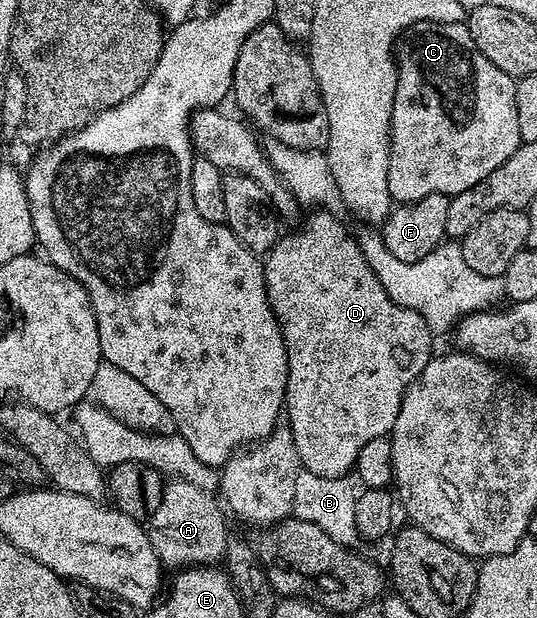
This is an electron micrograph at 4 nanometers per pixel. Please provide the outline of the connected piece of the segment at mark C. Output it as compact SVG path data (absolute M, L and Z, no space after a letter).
M425 22L410 32L404 33L397 46L397 65L399 67L399 79L397 80L397 92L393 100L393 116L391 117L391 159L389 160L389 192L392 203L406 204L425 200L425 196L434 194L460 194L465 188L473 188L473 184L481 184L489 172L494 172L517 152L521 144L519 129L517 128L517 96L515 95L516 79L509 77L493 60L489 60L473 44L473 36L469 28L463 22Z

